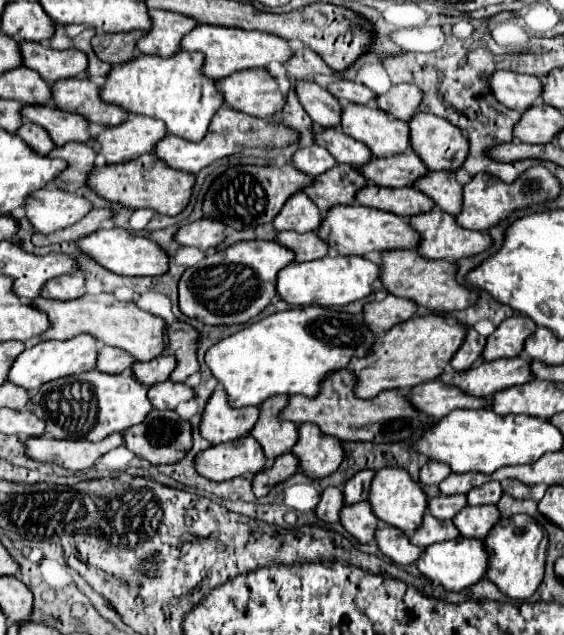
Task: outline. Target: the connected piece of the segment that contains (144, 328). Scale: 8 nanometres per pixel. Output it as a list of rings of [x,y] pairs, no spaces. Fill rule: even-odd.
[[[85,294],[75,300],[49,300],[39,296],[31,300],[31,306],[49,318],[49,328],[39,336],[39,340],[69,340],[79,334],[89,334],[101,344],[129,352],[135,360],[153,360],[165,348],[165,320],[137,308],[135,302],[121,302],[111,294]]]

